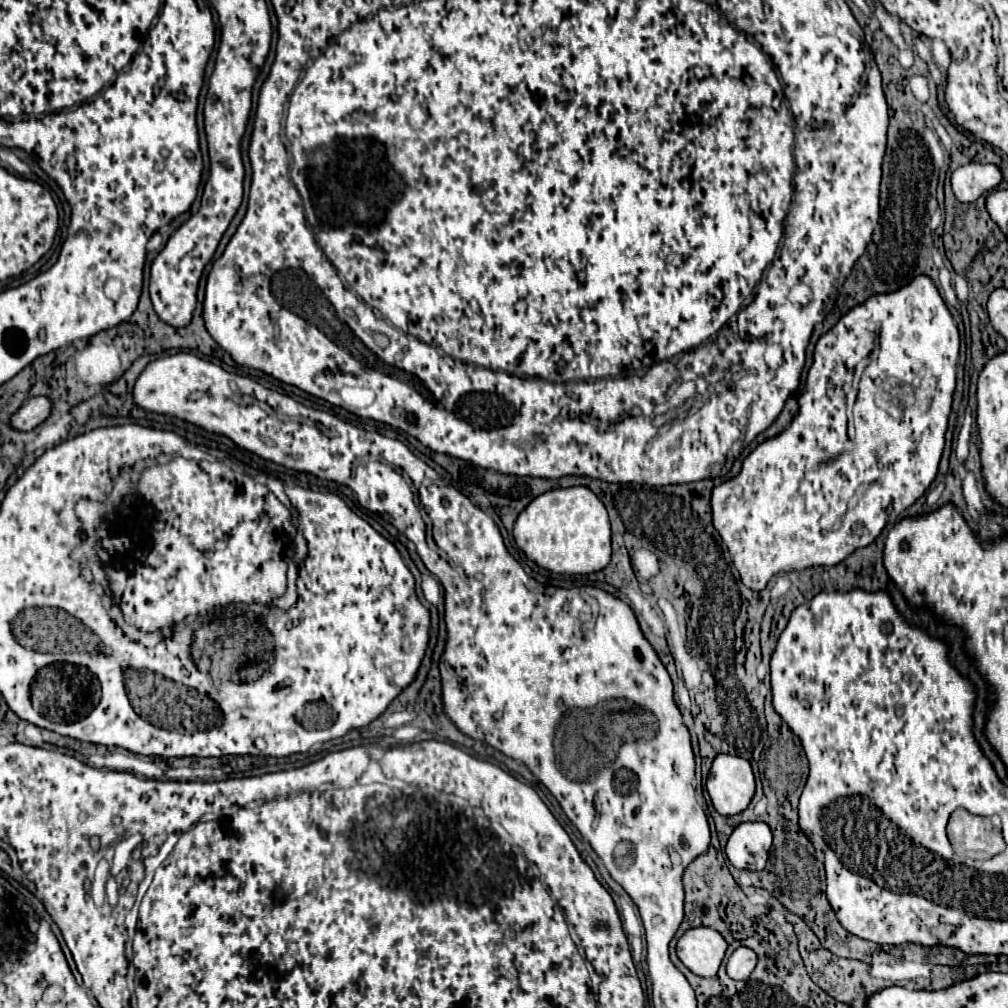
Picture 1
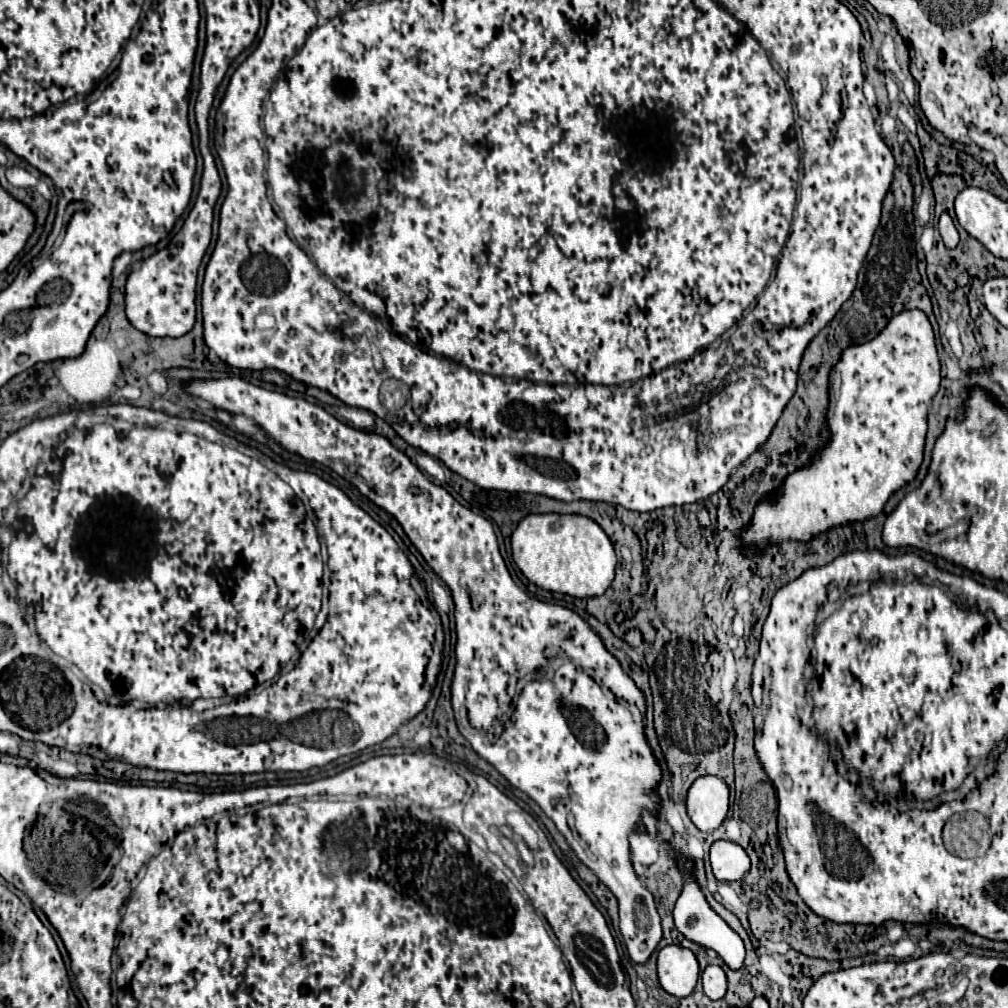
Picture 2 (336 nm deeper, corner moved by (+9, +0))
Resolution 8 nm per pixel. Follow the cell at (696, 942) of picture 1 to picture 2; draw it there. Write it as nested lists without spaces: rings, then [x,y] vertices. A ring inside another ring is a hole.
[[[675,944],[661,948],[657,956],[657,978],[667,994],[675,998],[689,996],[699,978],[695,954]]]

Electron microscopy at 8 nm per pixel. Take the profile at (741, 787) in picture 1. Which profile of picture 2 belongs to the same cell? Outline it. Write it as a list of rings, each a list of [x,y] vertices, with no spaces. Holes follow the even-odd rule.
[[[701,776],[687,792],[687,814],[701,832],[713,832],[721,826],[729,810],[729,788],[717,776]]]

